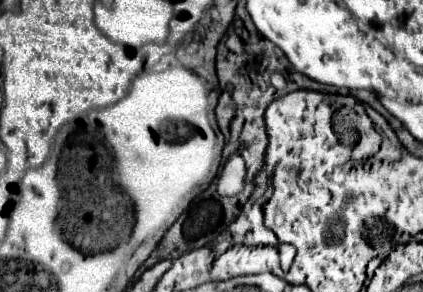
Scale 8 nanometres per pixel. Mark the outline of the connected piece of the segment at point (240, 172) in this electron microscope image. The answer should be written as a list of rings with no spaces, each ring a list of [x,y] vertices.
[[[236,154],[226,162],[226,166],[222,170],[222,176],[218,180],[218,194],[220,196],[240,194],[244,190],[244,180],[246,180],[246,164]]]

